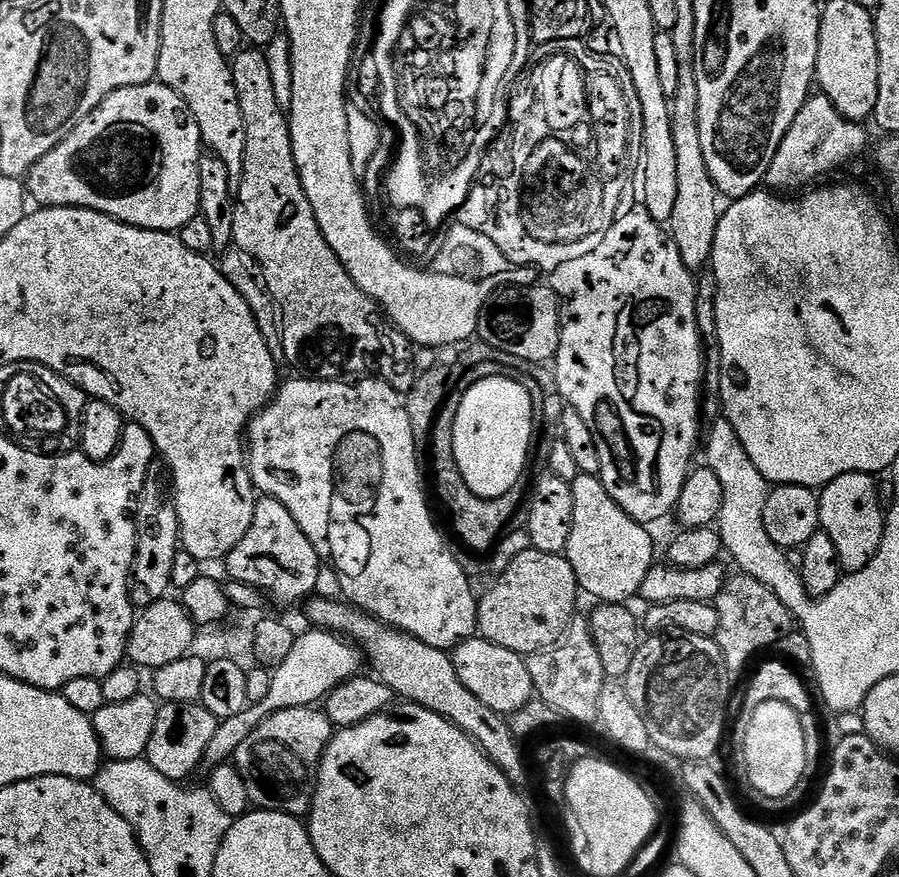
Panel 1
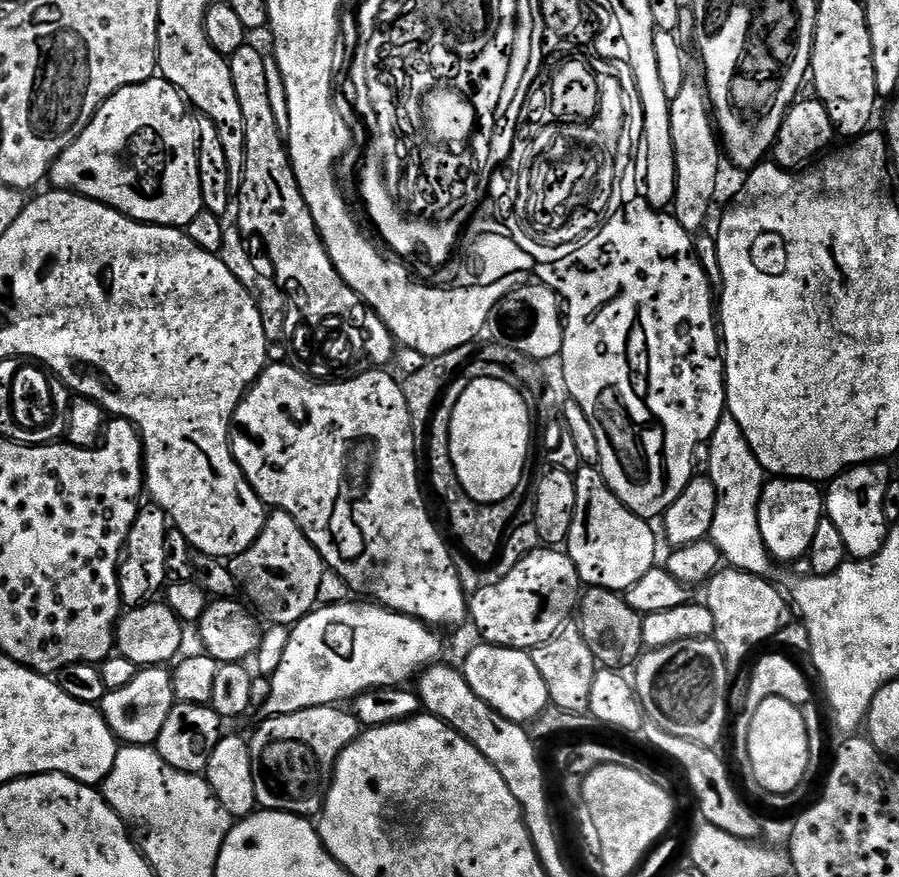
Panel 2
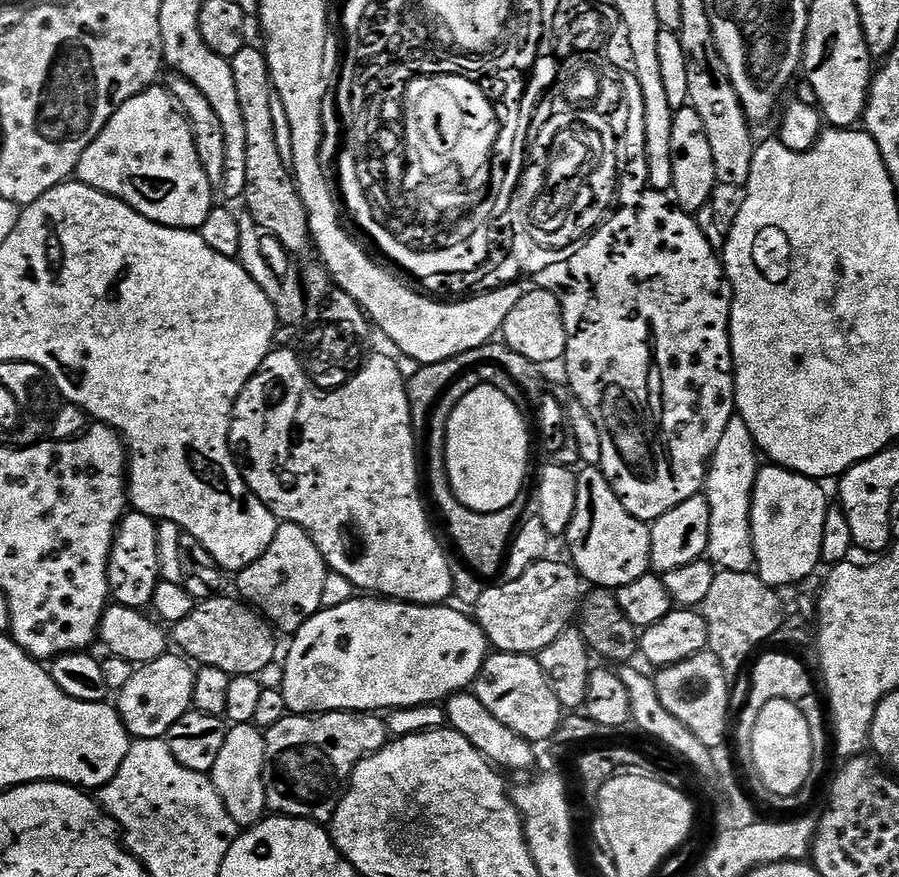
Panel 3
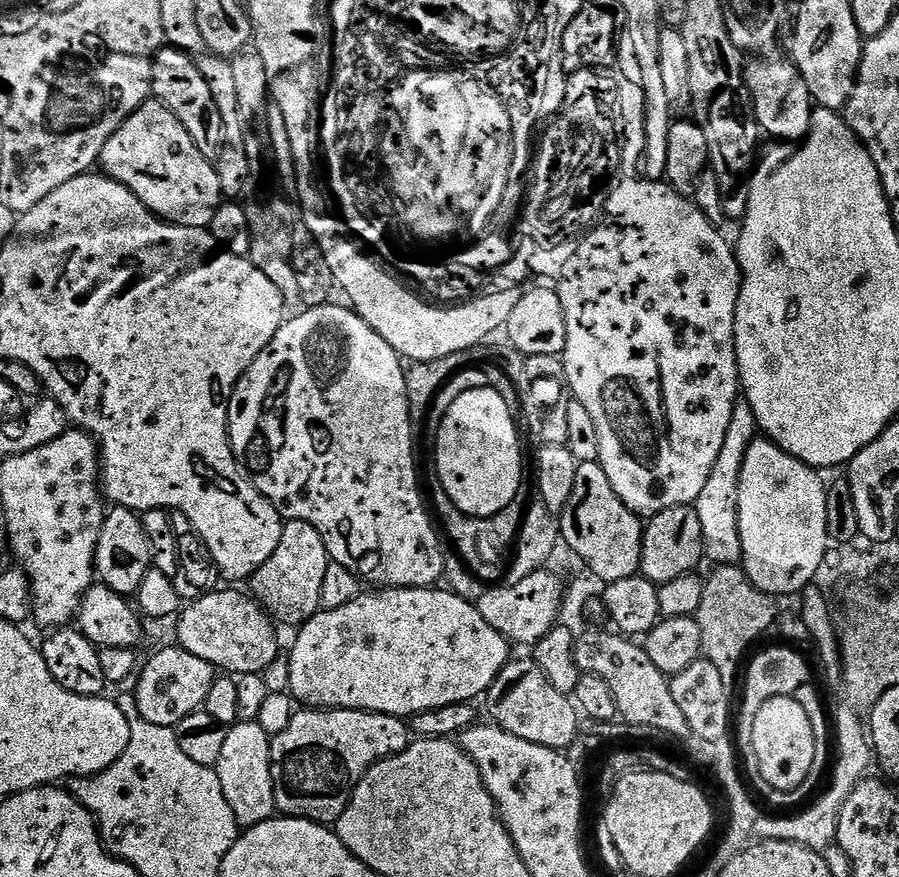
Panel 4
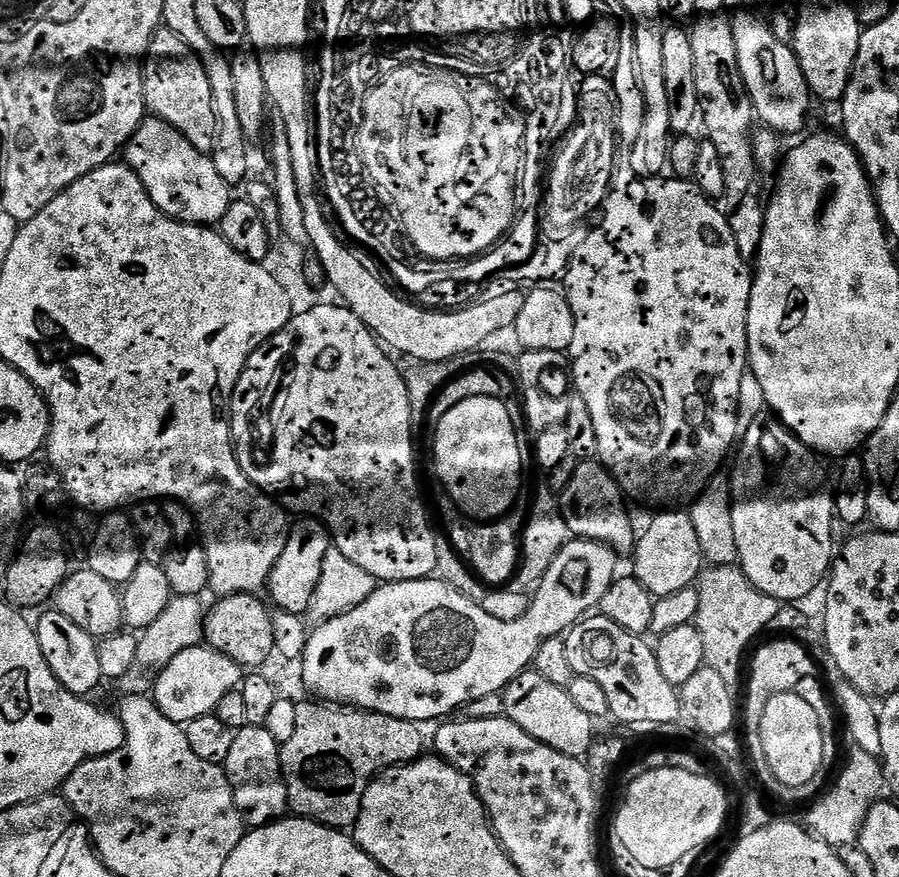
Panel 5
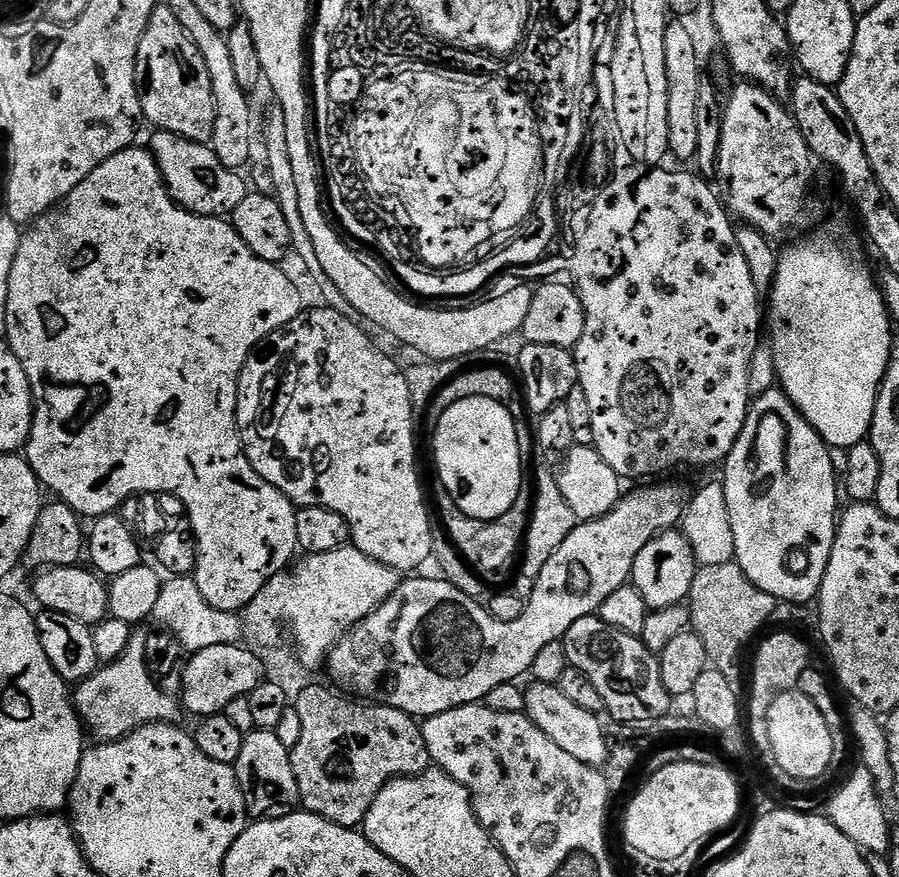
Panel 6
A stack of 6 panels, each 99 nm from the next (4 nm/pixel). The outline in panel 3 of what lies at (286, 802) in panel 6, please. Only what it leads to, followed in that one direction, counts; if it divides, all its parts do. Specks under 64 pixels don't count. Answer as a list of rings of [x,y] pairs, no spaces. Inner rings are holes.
[[[253,723],[231,725],[210,775],[214,790],[218,790],[218,798],[222,798],[222,806],[230,810],[230,818],[234,818],[234,822],[242,830],[256,827],[269,811],[264,781],[265,762],[264,732]]]

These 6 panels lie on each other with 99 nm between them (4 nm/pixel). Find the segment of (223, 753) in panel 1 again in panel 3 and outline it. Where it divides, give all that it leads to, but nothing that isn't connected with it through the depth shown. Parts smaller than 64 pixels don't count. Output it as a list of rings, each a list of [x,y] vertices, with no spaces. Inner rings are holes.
[[[353,598],[350,602],[342,602],[342,606],[334,606],[333,608],[321,608],[320,611],[314,613],[310,619],[304,623],[297,632],[291,637],[292,645],[288,648],[288,657],[283,657],[282,663],[285,670],[285,680],[282,687],[284,697],[286,698],[286,706],[288,707],[289,713],[298,716],[310,716],[313,714],[319,714],[321,712],[370,712],[373,714],[379,713],[381,710],[379,708],[384,708],[383,710],[391,710],[394,708],[409,708],[410,706],[418,706],[419,704],[440,704],[441,702],[447,701],[448,697],[455,696],[458,692],[463,692],[465,690],[471,689],[476,683],[478,674],[482,670],[485,660],[488,659],[490,655],[490,645],[486,637],[484,637],[484,631],[480,628],[480,625],[476,623],[475,619],[471,615],[468,616],[459,607],[448,608],[452,606],[445,606],[444,604],[406,604],[399,600],[394,600],[391,598],[364,598],[368,600],[360,600],[361,598]]]

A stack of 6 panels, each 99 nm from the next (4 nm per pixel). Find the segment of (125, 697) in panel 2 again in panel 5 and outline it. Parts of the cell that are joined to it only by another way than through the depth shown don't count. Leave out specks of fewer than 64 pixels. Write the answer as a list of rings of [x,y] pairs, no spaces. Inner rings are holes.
[[[201,646],[182,650],[155,677],[154,699],[158,710],[162,710],[166,718],[181,726],[187,726],[194,718],[213,715],[218,702],[222,702],[226,694],[237,691],[245,675],[245,669],[238,662],[220,653],[218,649]]]

